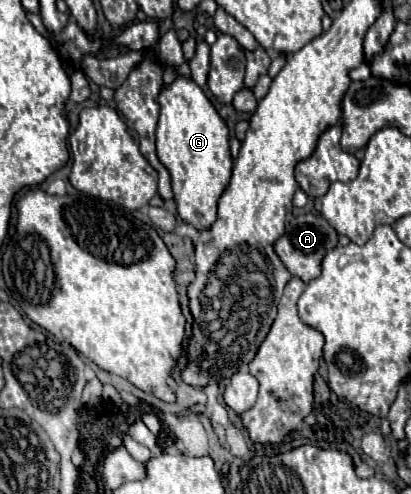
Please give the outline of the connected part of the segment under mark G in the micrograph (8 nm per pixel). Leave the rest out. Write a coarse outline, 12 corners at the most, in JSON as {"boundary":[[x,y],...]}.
{"boundary":[[205,92],[159,94],[157,156],[179,216],[203,232],[233,158]]}

